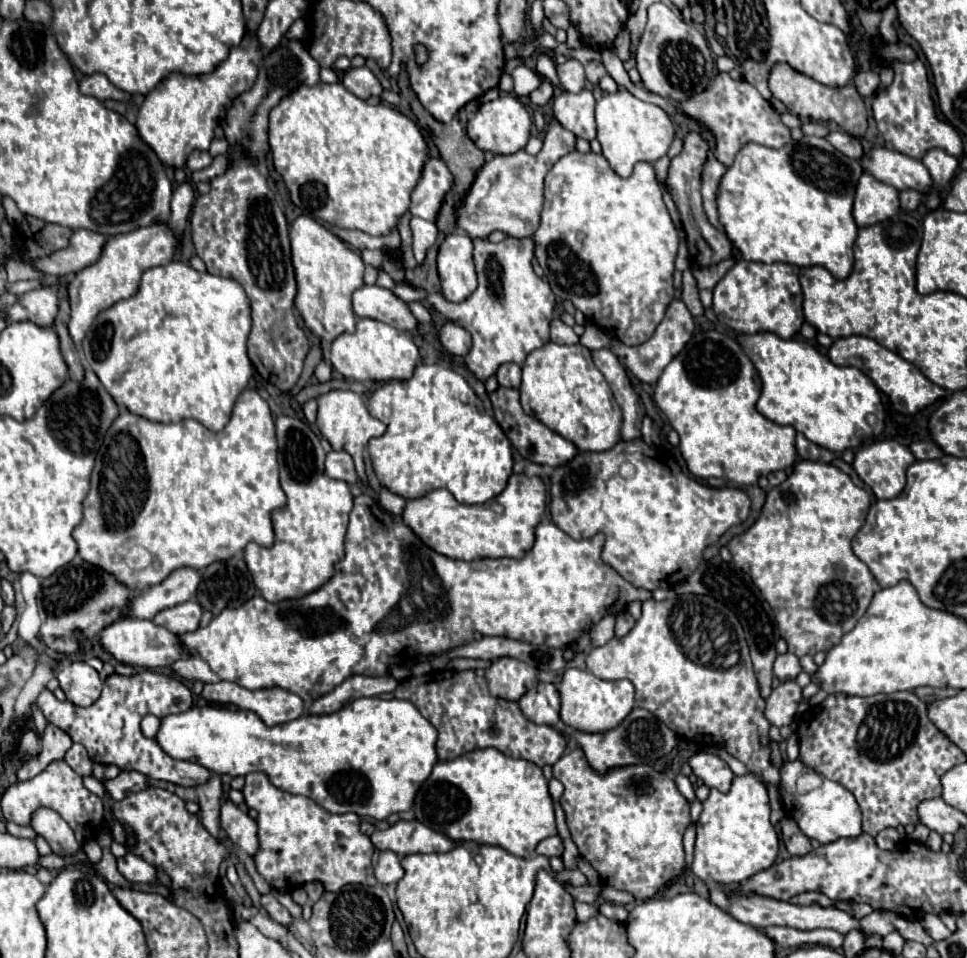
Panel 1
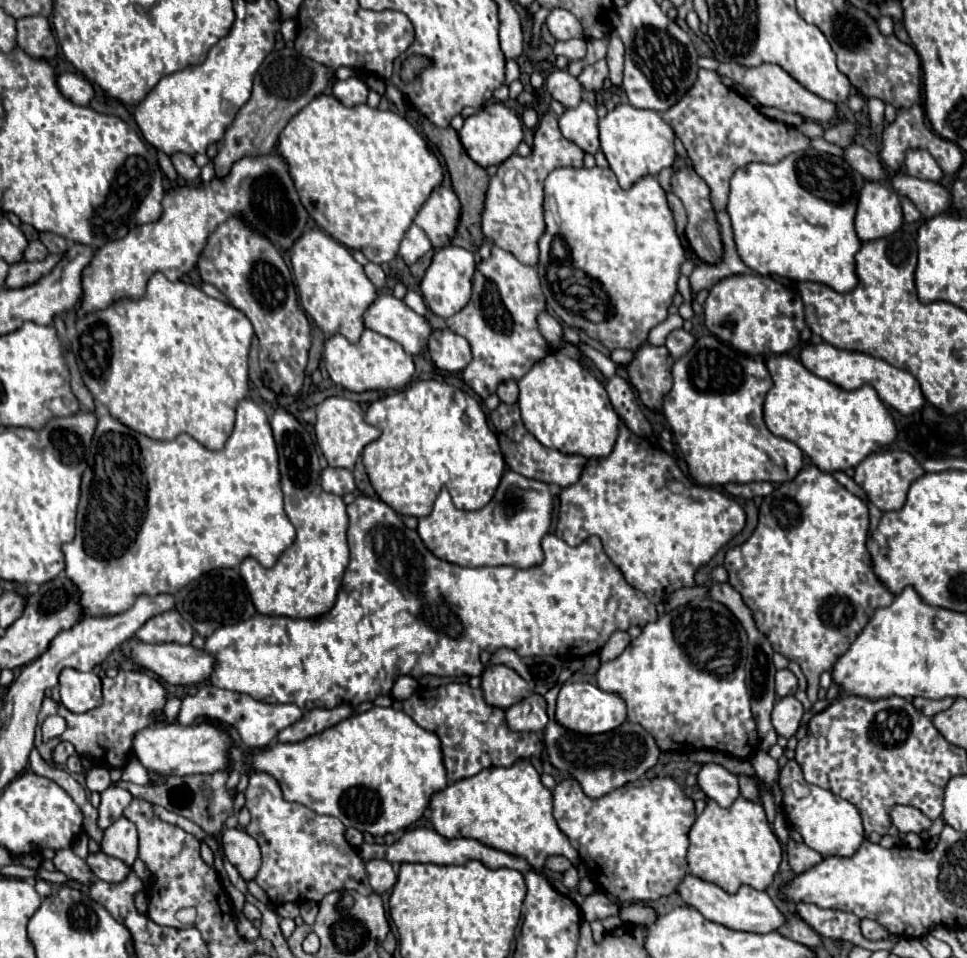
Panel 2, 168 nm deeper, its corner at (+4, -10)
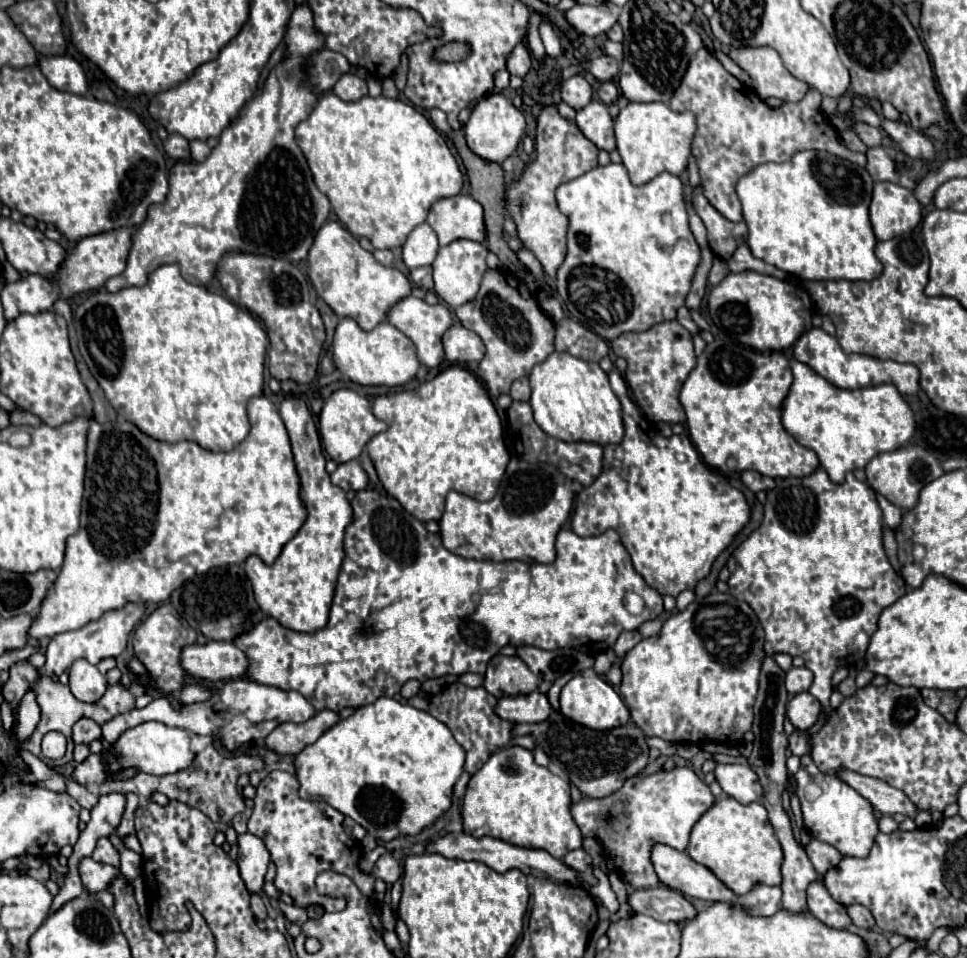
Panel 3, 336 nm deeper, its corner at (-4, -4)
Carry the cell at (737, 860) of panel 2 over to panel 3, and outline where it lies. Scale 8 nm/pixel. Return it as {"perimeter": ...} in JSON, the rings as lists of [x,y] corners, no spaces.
{"perimeter":[[[732,797],[718,799],[694,825],[686,853],[708,867],[734,895],[746,895],[756,885],[780,885],[782,847],[762,803],[742,805]]]}

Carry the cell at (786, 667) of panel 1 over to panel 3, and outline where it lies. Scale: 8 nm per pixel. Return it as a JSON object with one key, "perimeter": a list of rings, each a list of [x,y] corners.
{"perimeter":[[[792,667],[786,673],[786,689],[788,689],[790,695],[804,693],[804,691],[810,689],[812,679],[814,679],[814,675],[810,673],[810,669],[806,669],[806,667]]]}

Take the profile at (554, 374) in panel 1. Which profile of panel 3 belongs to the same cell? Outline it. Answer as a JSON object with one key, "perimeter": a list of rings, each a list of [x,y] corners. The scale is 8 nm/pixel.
{"perimeter":[[[550,353],[546,361],[538,363],[530,373],[532,399],[536,423],[554,439],[560,441],[590,441],[598,445],[618,443],[624,437],[622,405],[608,383],[608,373],[598,363],[582,361],[570,353]]]}

